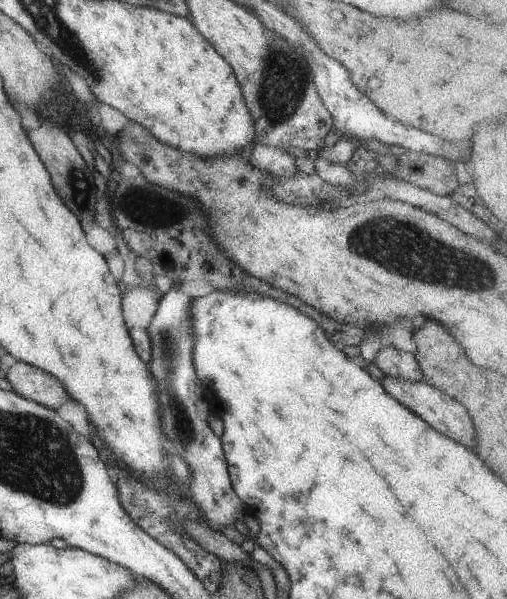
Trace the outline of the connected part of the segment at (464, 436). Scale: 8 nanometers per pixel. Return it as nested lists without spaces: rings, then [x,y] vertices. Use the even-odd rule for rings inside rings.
[[[388,375],[383,376],[382,386],[394,400],[397,400],[402,406],[422,418],[424,422],[427,422],[434,430],[438,430],[440,434],[448,436],[450,440],[454,440],[454,442],[458,442],[462,446],[474,446],[476,444],[474,442],[476,436],[474,436],[470,416],[468,416],[468,412],[464,414],[464,406],[455,398],[448,396],[445,392],[430,386],[426,382],[408,382],[398,380],[398,378],[390,378]]]

